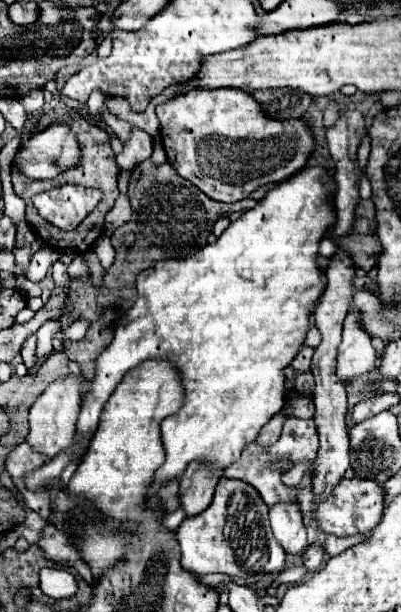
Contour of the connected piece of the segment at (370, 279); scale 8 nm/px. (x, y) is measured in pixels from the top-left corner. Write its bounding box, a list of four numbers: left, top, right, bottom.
[352,266,378,290]

